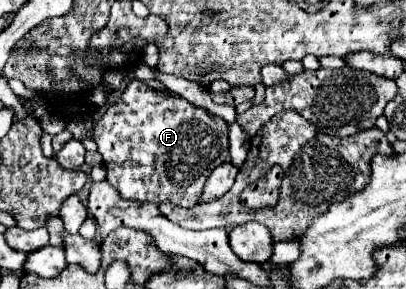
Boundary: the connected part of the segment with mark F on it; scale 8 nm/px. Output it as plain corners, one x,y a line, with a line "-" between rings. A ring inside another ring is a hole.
133,78
117,102
101,110
93,124
97,152
103,156
107,182
127,200
161,204
165,200
193,208
215,166
229,162
227,122
193,106
185,98
153,90

